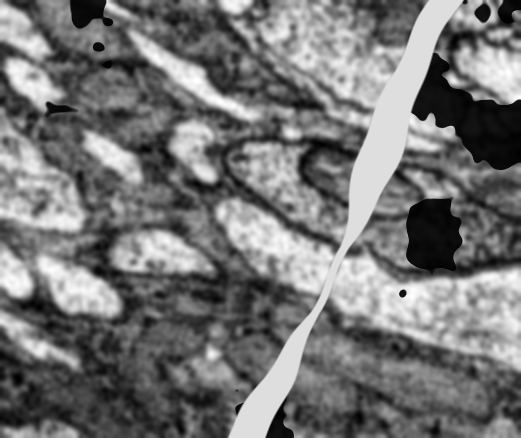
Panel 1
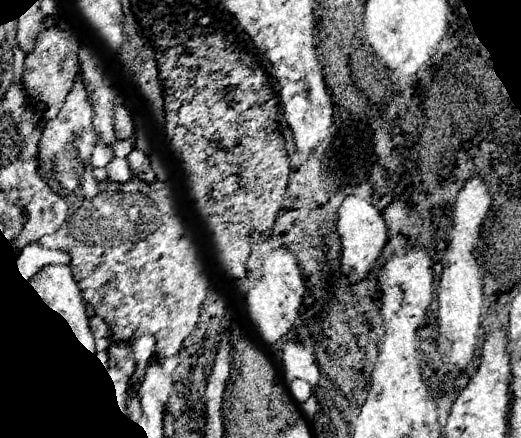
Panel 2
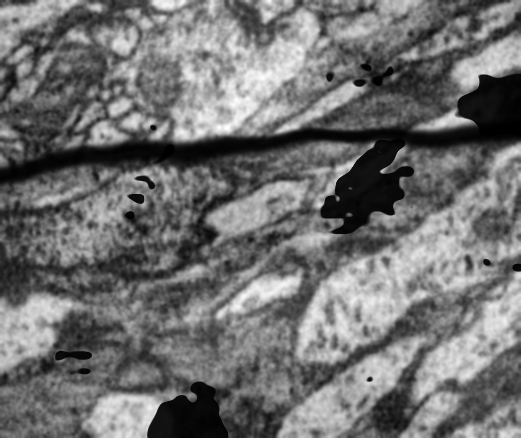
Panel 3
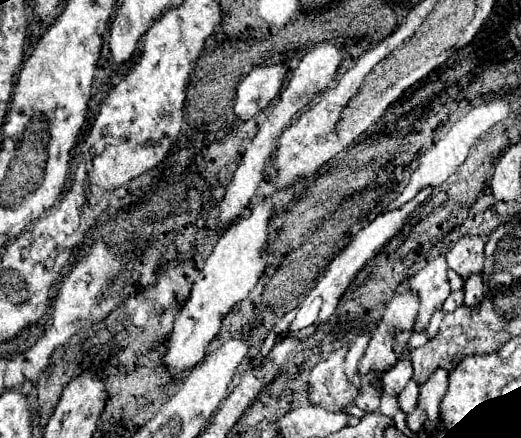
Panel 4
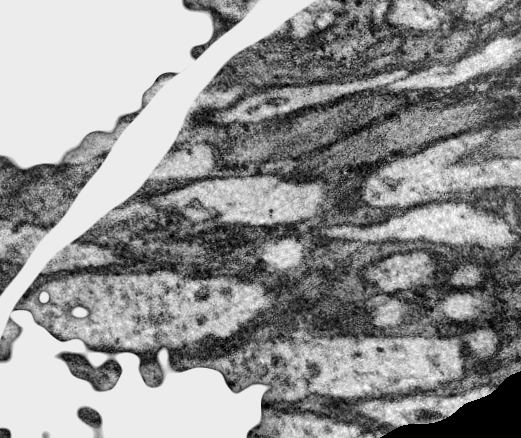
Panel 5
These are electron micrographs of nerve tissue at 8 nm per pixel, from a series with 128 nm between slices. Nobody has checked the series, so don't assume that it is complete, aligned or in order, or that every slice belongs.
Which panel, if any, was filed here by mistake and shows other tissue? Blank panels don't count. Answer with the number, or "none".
none

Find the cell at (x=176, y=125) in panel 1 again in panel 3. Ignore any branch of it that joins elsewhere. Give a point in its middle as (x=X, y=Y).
(x=274, y=199)

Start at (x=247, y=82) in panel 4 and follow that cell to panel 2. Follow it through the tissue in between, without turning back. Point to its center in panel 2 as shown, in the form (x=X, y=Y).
(x=363, y=230)

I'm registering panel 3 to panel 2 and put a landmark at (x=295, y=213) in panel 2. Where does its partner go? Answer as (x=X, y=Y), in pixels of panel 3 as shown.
(x=238, y=249)

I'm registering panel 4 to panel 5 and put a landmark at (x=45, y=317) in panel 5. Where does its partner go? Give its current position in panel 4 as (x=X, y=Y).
(x=54, y=334)

